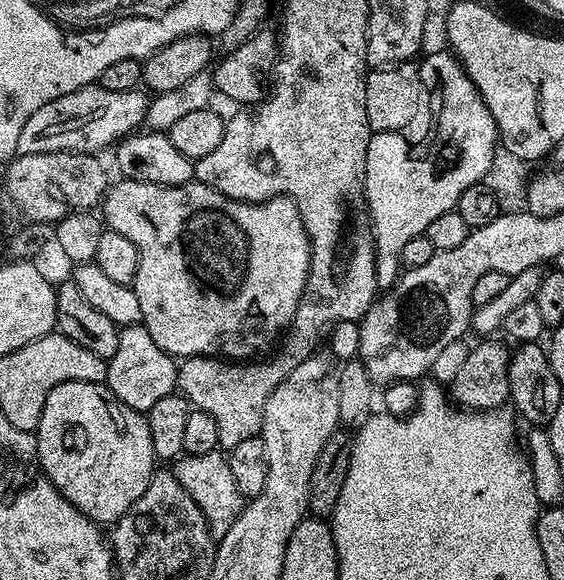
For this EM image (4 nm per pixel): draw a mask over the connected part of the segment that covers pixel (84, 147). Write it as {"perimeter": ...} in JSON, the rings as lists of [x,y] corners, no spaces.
{"perimeter":[[[101,85],[76,89],[76,93],[68,93],[64,97],[56,97],[56,101],[48,101],[48,105],[40,105],[40,109],[24,121],[17,154],[57,151],[102,153],[109,143],[110,146],[117,144],[119,139],[125,139],[145,124],[147,104],[147,92],[142,89],[128,93],[112,93],[112,89],[104,89]]]}

